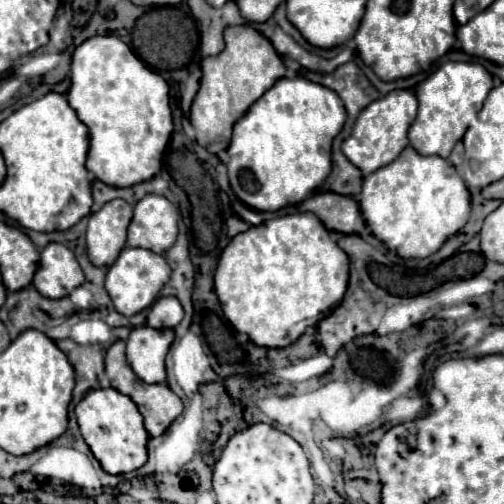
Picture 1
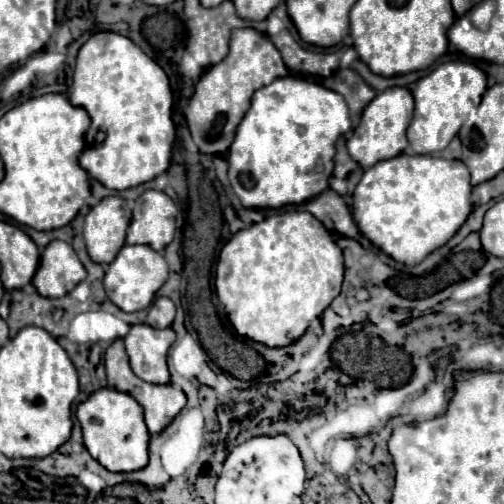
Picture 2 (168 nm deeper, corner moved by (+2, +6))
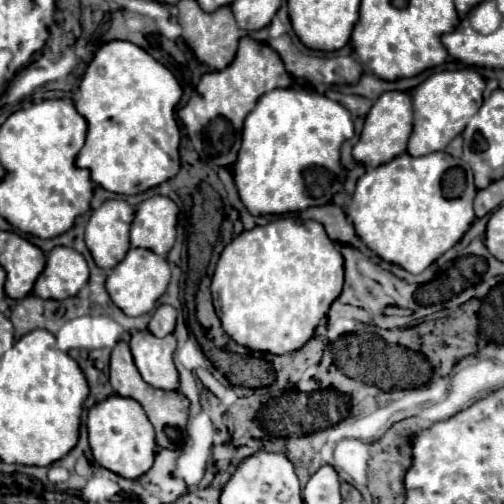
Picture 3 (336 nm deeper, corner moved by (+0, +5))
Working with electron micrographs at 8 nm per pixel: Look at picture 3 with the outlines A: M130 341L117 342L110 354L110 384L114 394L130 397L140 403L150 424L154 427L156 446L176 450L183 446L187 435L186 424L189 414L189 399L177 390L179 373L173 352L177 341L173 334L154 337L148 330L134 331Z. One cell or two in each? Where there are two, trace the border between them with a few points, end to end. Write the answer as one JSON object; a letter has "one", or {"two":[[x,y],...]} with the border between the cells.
{"A":{"two":[[128,343],[134,365],[140,376],[152,386],[165,390],[175,390]]}}

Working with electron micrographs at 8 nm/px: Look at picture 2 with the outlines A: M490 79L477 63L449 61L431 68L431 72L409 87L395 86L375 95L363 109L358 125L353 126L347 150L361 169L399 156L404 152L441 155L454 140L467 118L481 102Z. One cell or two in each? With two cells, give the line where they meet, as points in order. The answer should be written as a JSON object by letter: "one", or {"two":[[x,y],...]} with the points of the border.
{"A":{"two":[[408,87],[413,98],[413,113],[405,131],[409,149]]}}

